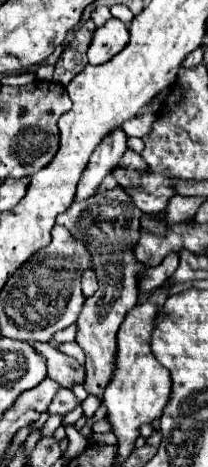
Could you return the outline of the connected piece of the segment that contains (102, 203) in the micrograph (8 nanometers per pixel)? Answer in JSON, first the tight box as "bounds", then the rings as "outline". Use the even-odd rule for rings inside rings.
{"bounds":[56,187,142,399],"outline":[[[116,187],[104,195],[92,195],[86,201],[74,201],[70,209],[56,217],[56,223],[66,227],[72,235],[82,239],[92,251],[92,265],[98,275],[98,291],[86,299],[82,313],[78,317],[76,341],[86,353],[86,391],[102,399],[110,377],[114,375],[114,353],[116,353],[116,333],[126,317],[126,311],[138,303],[138,271],[142,265],[134,259],[132,249],[138,241],[140,231],[140,209],[134,209],[130,197]]]}

